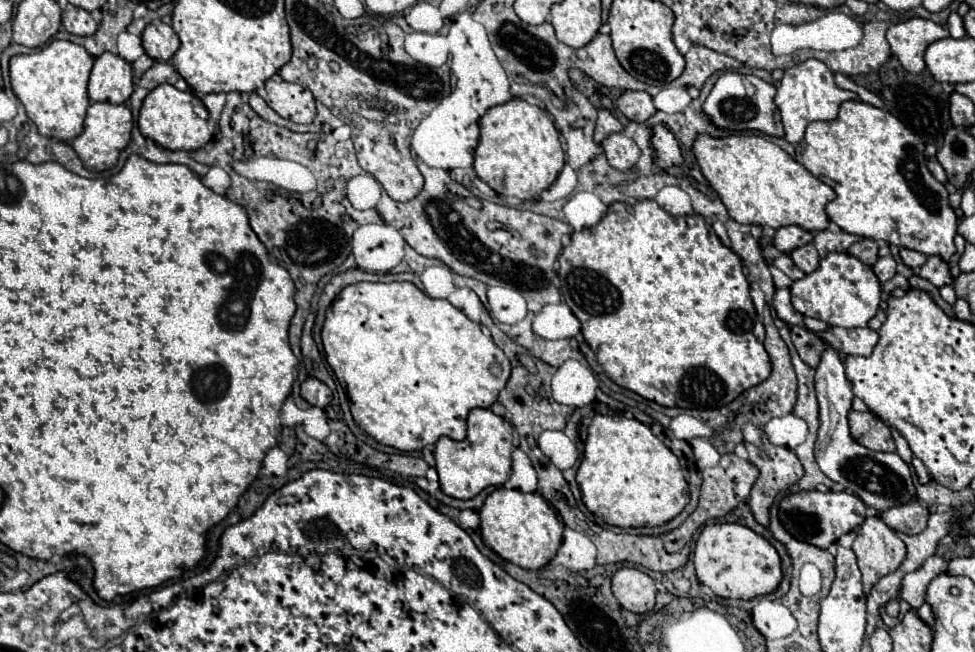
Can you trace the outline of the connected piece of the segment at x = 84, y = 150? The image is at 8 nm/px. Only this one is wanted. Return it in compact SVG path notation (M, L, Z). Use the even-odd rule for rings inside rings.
M93 102L87 108L87 116L83 122L83 132L71 142L73 150L81 158L83 166L91 172L105 172L115 166L119 152L129 144L131 140L131 128L133 118L127 106L123 104L109 104L109 102Z

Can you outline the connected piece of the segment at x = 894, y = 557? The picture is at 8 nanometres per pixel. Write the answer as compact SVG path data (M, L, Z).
M867 518L859 528L851 550L857 556L857 566L863 574L863 590L869 594L871 586L885 574L899 568L905 558L905 544L881 518Z

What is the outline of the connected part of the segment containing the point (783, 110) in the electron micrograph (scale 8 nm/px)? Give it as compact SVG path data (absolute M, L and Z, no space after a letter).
M807 60L793 68L787 68L775 94L775 104L781 114L781 122L785 128L785 140L791 144L799 144L803 140L803 132L809 122L815 120L835 120L841 102L855 100L857 94L849 90L841 90L835 80L833 72L819 60Z

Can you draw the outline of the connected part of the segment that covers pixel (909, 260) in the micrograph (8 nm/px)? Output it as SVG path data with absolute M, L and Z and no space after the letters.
M899 248L899 256L903 260L905 266L909 266L911 270L917 270L921 268L921 264L925 264L925 256L921 256L919 252L913 252L913 250L907 250L907 248Z

